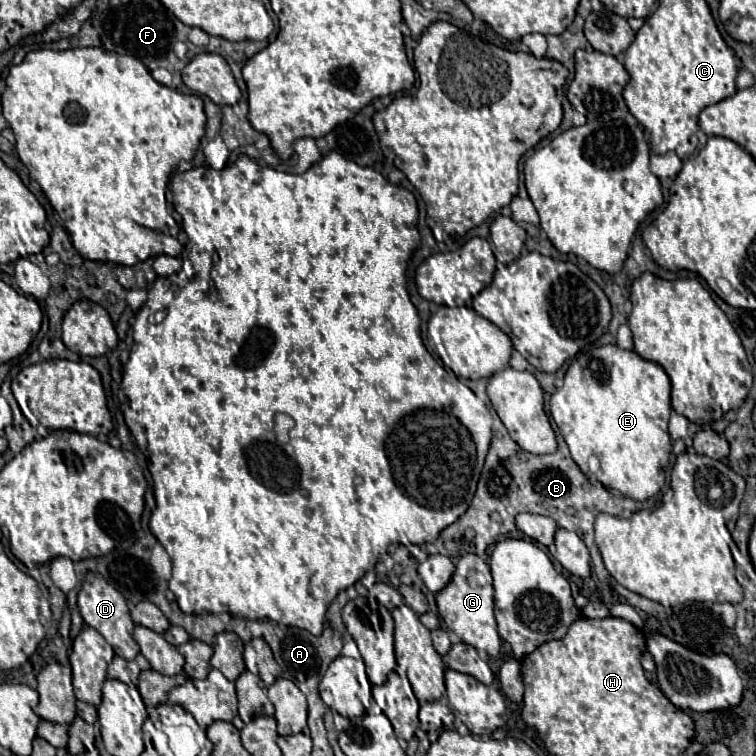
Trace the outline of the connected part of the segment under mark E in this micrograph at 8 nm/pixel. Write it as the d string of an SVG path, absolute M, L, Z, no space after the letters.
M616 344L580 352L564 376L564 386L558 388L550 398L550 414L578 468L590 476L588 460L594 454L600 462L600 472L592 474L592 478L604 488L618 490L626 498L638 502L656 496L666 482L664 468L668 466L672 452L672 440L668 434L671 412L671 382L668 374L658 364L640 358L636 352L620 350Z

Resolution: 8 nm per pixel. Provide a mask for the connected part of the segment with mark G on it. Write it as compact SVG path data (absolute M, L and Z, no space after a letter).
M476 554L460 556L460 560L456 562L454 576L450 584L438 592L436 604L440 618L446 622L448 630L452 630L462 642L486 652L488 656L498 656L500 636L494 620L494 588L490 568L482 558L478 558Z

